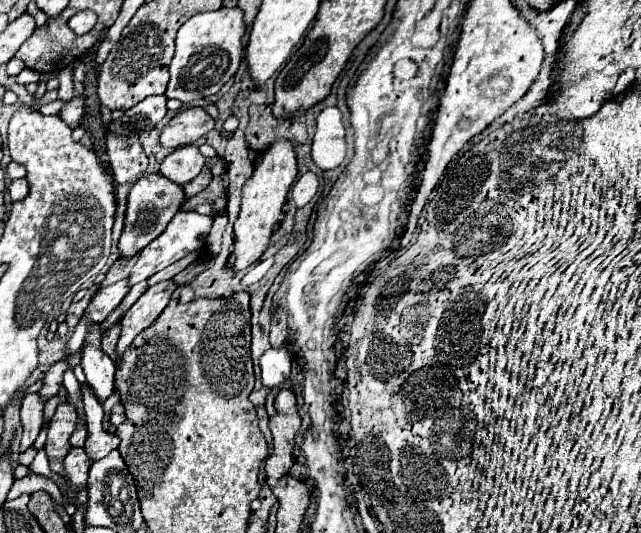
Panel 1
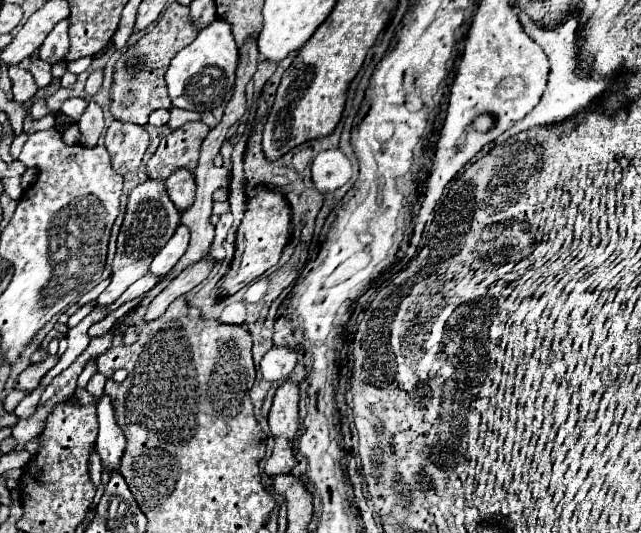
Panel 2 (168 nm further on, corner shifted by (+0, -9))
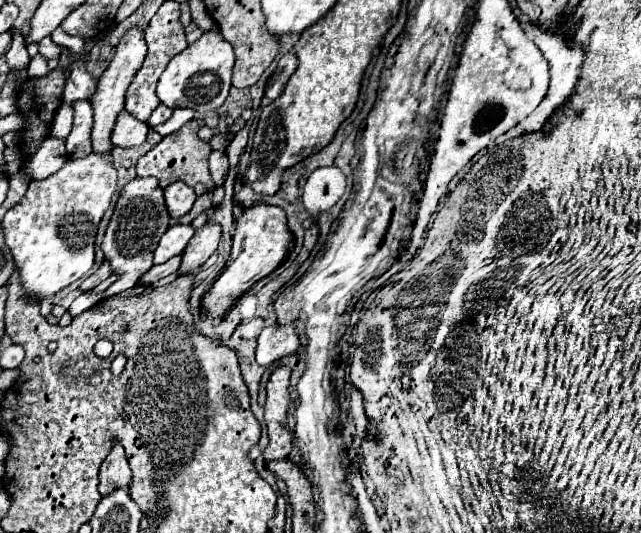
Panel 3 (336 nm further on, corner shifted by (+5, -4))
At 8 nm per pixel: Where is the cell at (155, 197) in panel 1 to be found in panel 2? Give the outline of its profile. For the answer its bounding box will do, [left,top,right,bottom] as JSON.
[97,179,181,305]

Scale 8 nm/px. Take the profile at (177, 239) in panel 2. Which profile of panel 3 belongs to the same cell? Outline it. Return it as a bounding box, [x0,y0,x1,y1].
[154,224,194,264]

